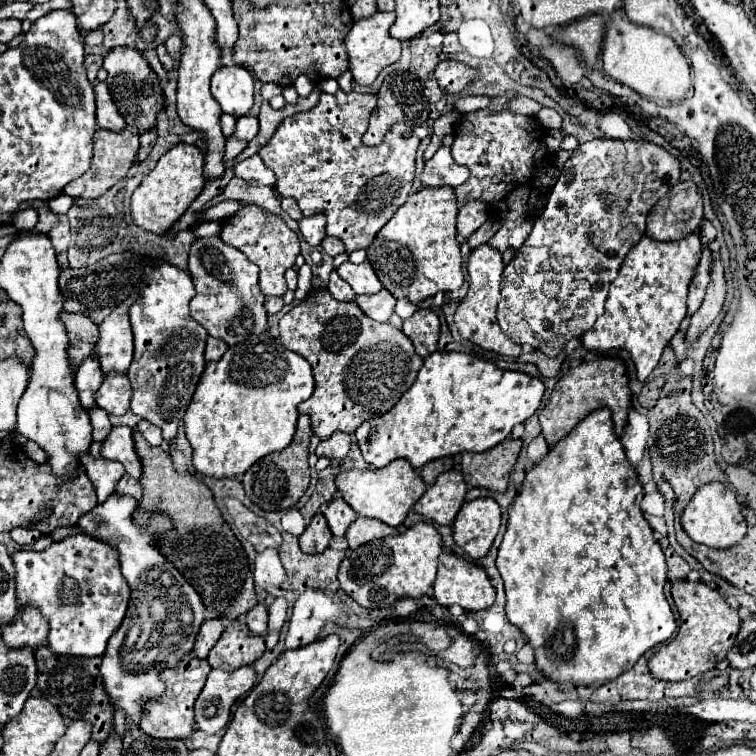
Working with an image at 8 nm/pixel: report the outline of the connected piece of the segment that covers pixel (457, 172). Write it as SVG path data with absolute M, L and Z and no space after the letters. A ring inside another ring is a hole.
M440 147L432 159L426 161L424 171L420 175L422 185L426 187L438 187L438 185L450 185L450 187L458 187L466 181L466 177L470 175L470 171L464 165L458 165L448 147Z

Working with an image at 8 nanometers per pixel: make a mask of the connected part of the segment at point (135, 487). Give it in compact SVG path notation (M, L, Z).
M128 473L122 475L122 479L118 481L116 485L116 493L122 493L122 495L132 495L134 499L140 499L142 497L142 487L138 481L134 481Z

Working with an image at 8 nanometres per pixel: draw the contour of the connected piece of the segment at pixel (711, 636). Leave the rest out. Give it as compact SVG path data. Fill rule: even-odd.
M678 581L672 583L672 597L680 615L680 625L674 639L662 645L648 661L652 675L660 681L686 681L714 669L720 661L726 659L726 653L732 649L736 635L740 631L738 611L732 609L718 589L708 587L706 583Z

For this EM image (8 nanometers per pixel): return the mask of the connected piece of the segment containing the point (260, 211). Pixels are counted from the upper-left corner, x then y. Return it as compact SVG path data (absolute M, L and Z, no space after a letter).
M240 203L242 207L220 221L222 231L220 239L232 247L238 247L252 263L260 267L260 289L264 295L284 295L286 293L286 281L284 271L294 265L294 257L300 253L298 235L278 217L276 213L270 213L268 209L256 205L256 203Z

